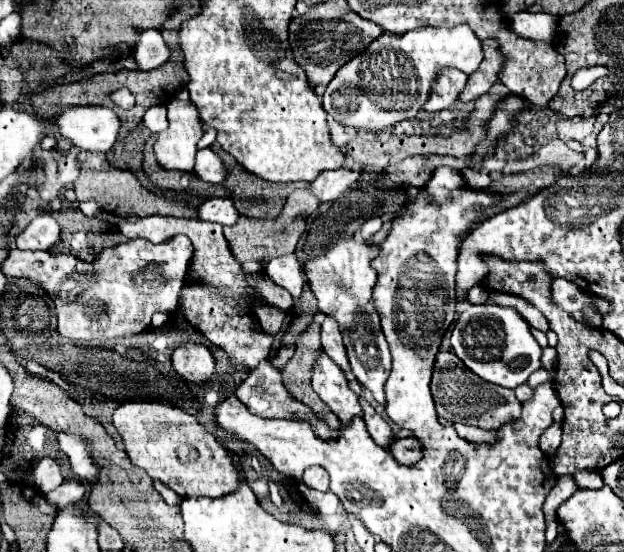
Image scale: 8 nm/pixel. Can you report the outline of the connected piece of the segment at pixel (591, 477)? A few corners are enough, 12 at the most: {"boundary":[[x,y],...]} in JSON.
{"boundary":[[596,470],[574,474],[578,488],[600,488],[602,476]]}

